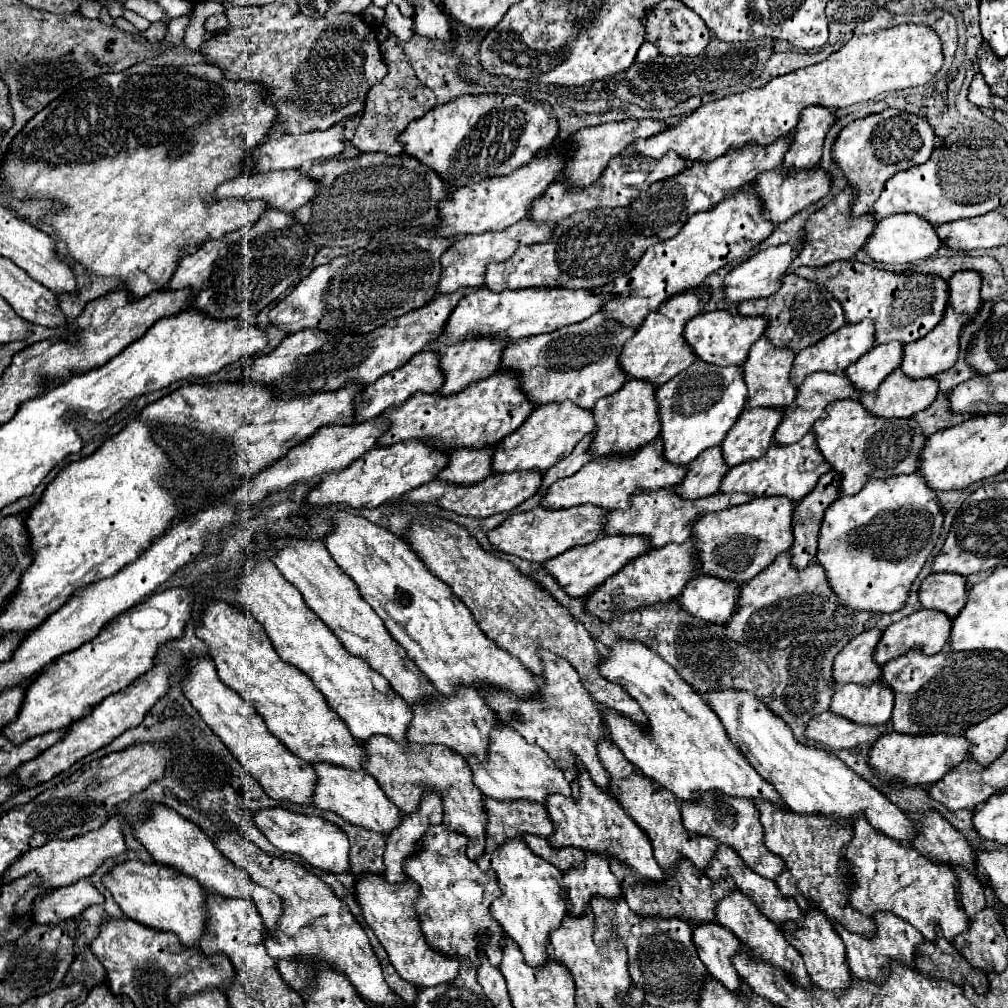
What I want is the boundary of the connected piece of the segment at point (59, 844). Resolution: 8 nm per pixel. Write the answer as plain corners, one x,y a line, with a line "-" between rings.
110,817
100,829
94,829
92,833
86,833
84,837
74,837
68,841
48,841
40,849
32,849
32,851
24,853
22,857
18,857
12,863
12,869
8,869
8,873
4,875
4,883
12,883
12,881
24,877
26,873
36,873
40,877
40,881
44,881
44,889
58,889
58,887
66,887
66,885
72,885
72,883
88,877
108,857
116,857
126,851
124,835
120,829
122,823
124,823
124,819

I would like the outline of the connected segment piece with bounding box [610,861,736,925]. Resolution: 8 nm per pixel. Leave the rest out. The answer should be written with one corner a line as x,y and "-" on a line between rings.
610,861
610,871
616,875
622,887
622,895
632,911
640,915
660,915
660,917
682,917
690,921
692,925
698,925
700,921
714,921
716,919
716,905
720,899
730,895
734,891
734,881
730,877
720,877
716,881
708,879
698,869
692,869
688,861
676,869
676,877
668,877
666,881
640,881
632,869
624,869
620,861

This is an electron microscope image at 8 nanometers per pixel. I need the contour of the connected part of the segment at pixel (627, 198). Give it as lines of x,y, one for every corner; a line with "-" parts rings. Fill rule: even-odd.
668,151
662,159
656,159
652,163
646,157
618,155
608,163
608,167
600,175
600,179
592,185
576,187
576,185
568,185
562,181
554,181
548,187
548,191
544,193
544,197
532,205
530,219
558,223
576,211
588,211
588,209
596,209
596,207
628,207
642,191
648,191
648,187
652,183
668,179
676,173
682,173
682,169
688,169
688,165
692,165
692,161
684,161
684,157
676,157
676,153
672,153
672,151

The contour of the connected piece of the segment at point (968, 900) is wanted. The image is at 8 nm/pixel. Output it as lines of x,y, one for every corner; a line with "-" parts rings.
964,869
954,871
960,883
960,901
968,917
976,915
986,907
986,895
984,895
984,885
972,877
972,873
964,873

